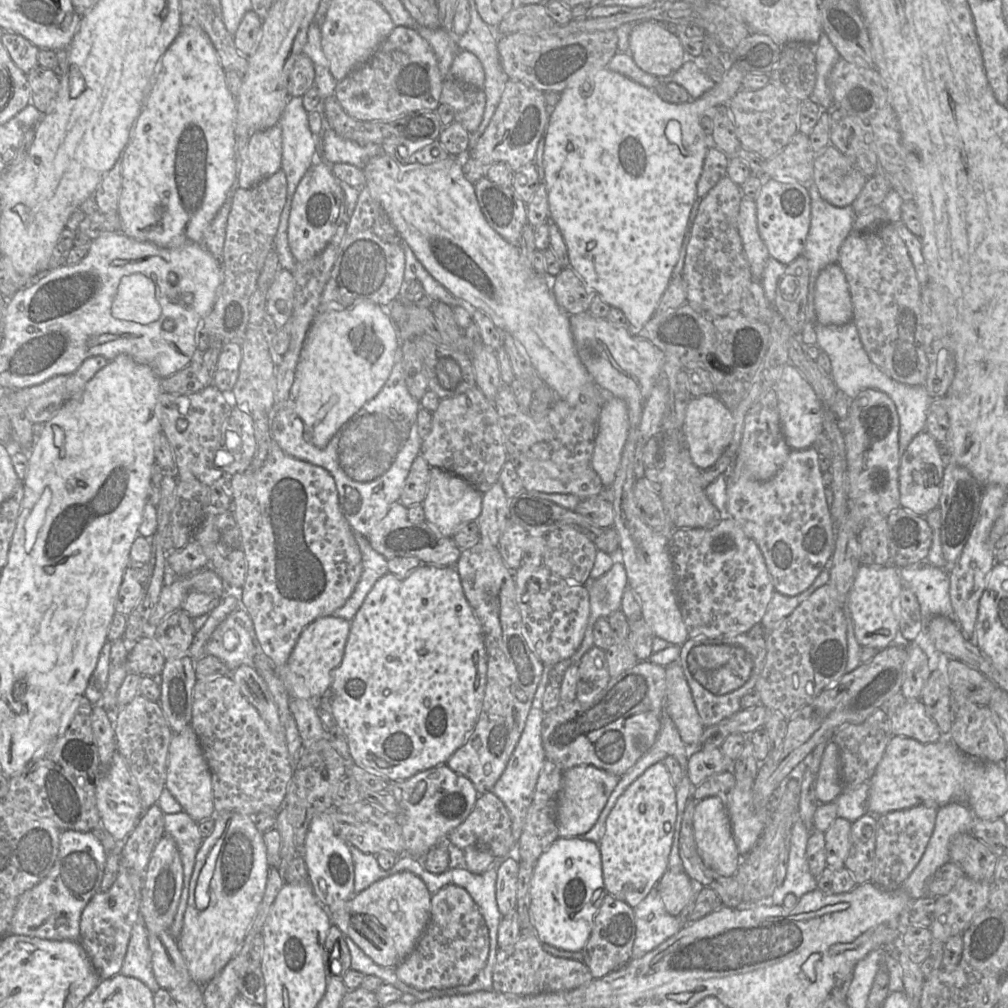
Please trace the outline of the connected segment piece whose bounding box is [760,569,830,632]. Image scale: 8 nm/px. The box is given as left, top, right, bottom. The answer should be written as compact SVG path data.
M823 569L814 582L803 592L794 596L787 596L774 591L767 606L766 612L761 619L761 624L767 632L773 630L782 622L794 609L807 599L817 588L829 581L829 570Z

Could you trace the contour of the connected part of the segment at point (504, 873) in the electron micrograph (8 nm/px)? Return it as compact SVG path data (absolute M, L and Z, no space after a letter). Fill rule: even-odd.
M506 858L497 872L496 901L502 916L507 915L517 906L517 881L519 863L512 858Z

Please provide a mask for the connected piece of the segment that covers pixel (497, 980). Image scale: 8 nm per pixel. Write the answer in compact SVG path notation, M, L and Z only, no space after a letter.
M521 929L518 940L508 947L498 948L497 945L492 974L493 990L497 992L530 996L568 991L583 986L592 979L594 978L584 962L556 957L544 951L534 929Z

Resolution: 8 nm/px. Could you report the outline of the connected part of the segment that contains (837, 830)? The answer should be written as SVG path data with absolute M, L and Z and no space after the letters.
M836 817L830 827L824 832L827 866L841 869L850 850L851 822L842 817Z

